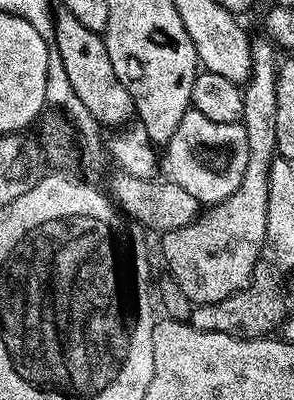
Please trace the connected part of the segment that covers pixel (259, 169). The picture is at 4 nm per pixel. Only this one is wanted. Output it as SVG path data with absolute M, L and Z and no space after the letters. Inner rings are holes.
M257 37L252 43L252 75L242 86L242 125L246 128L246 136L250 140L250 160L242 184L226 200L209 205L200 217L190 224L163 231L162 234L164 240L160 248L164 252L164 262L173 274L171 277L192 304L226 300L231 294L243 290L252 281L252 273L263 255L260 253L266 250L266 206L270 196L268 173L270 164L278 156L278 47L275 42L264 38Z

